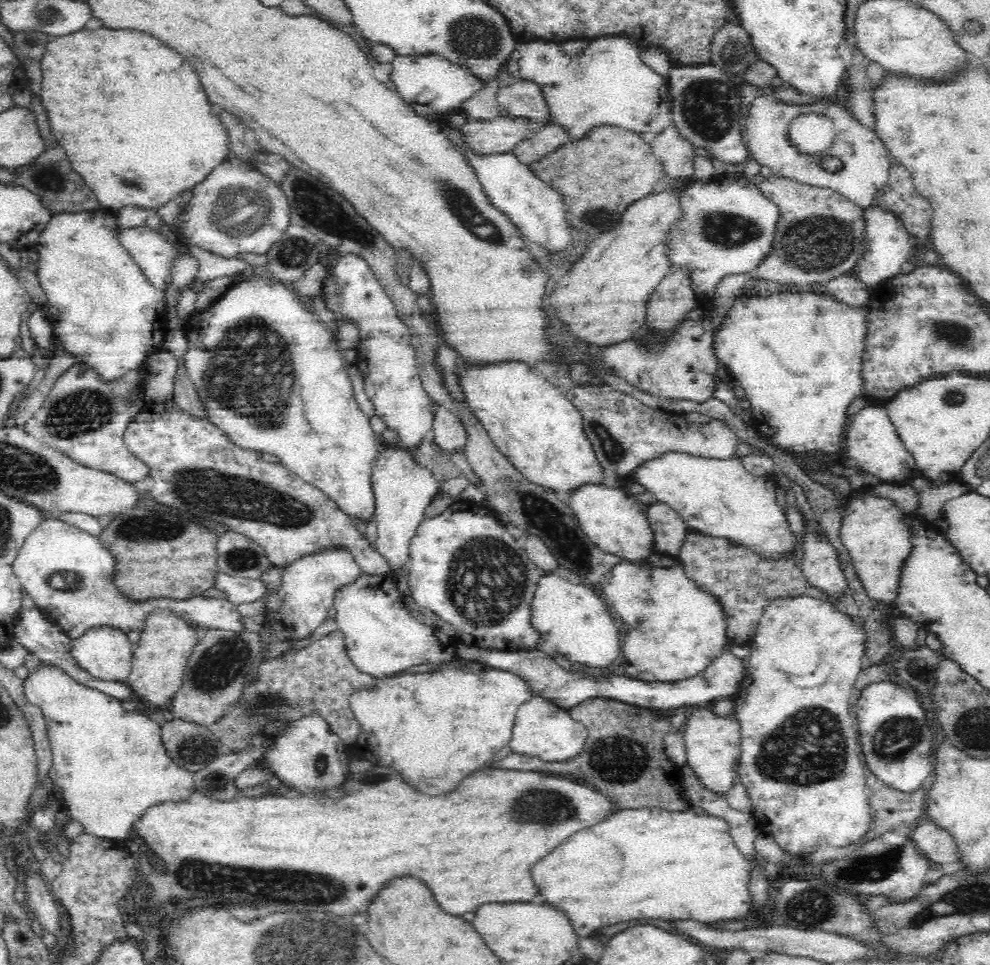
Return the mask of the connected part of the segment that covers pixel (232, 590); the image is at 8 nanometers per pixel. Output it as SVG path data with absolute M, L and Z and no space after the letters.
M224 573L216 574L213 586L223 590L225 598L234 605L260 600L267 589L260 578L242 578Z

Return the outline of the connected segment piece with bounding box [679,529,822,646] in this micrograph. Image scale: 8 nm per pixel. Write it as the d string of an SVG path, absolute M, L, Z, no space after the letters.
M691 530L686 536L679 556L685 573L703 592L719 602L727 626L729 642L740 646L751 645L766 606L782 598L822 598L818 589L810 586L796 565L794 556L782 560L763 560L750 549L734 546L726 538L705 536Z

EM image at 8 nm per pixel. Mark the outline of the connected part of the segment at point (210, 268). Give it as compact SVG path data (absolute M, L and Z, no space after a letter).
M188 246L192 252L192 256L198 259L198 273L195 277L196 285L201 285L214 278L222 278L232 276L232 274L243 273L247 270L254 272L258 268L254 268L248 262L236 258L222 258L221 256L214 256L206 252L199 252L194 246Z

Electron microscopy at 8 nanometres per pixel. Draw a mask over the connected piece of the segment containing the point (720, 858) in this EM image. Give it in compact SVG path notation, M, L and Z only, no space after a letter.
M640 807L615 809L604 822L580 830L558 844L548 856L534 862L528 872L542 902L566 914L578 938L592 938L600 928L606 930L610 926L614 930L614 926L624 926L622 922L648 922L648 918L652 918L650 922L695 920L708 925L717 920L744 919L750 904L746 882L752 867L733 845L723 820L699 816L692 808L668 811Z

